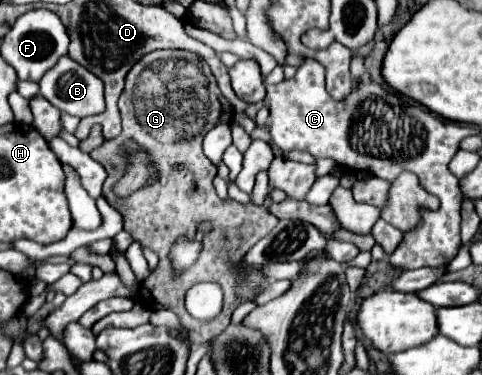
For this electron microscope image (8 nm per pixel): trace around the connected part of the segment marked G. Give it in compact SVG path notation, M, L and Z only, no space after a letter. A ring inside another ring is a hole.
M152 51L144 55L126 75L126 85L118 99L122 135L102 143L90 153L108 171L108 179L104 181L104 197L122 213L124 229L132 235L134 241L152 249L160 257L160 263L152 275L140 283L142 303L146 303L150 309L174 311L180 323L188 327L190 339L196 345L214 339L228 327L232 311L238 303L244 303L242 291L250 287L246 279L238 279L238 259L242 259L250 247L254 247L278 225L278 219L264 207L224 201L212 187L217 167L202 153L202 139L218 123L230 123L232 107L226 103L224 111L224 103L226 101L218 89L216 79L202 59L194 59L192 53L186 51ZM186 61L190 61L194 67L182 67ZM128 139L134 139L148 153L158 171L158 177L154 183L134 191L132 195L118 197L114 195L114 185L128 167L128 149L124 147L124 141ZM198 219L214 219L214 231L202 237L202 251L196 263L182 275L174 275L168 253L180 237L194 237L194 223L198 223ZM202 281L216 281L224 291L222 311L210 321L198 321L184 309L186 291Z

